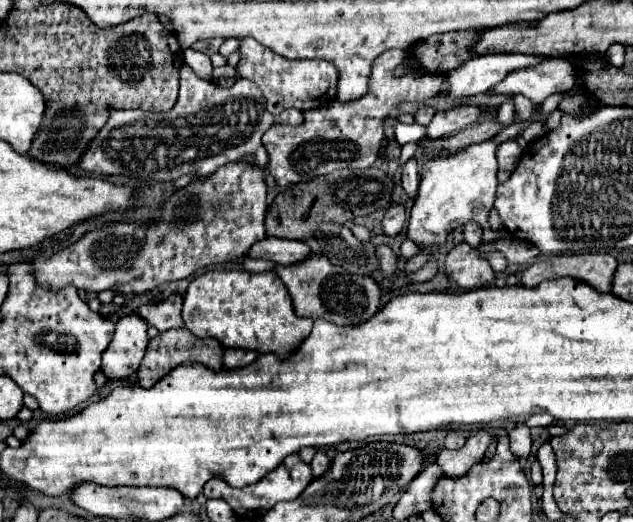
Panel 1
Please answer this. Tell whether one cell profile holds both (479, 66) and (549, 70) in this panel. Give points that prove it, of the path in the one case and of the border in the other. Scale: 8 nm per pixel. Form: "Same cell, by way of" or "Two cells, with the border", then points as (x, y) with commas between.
Two cells, with the border (492, 92), (493, 88), (498, 83), (501, 83), (512, 71), (535, 67), (549, 58)

